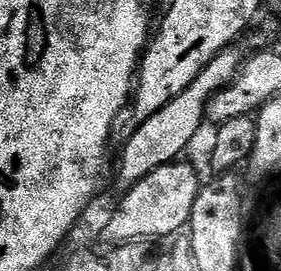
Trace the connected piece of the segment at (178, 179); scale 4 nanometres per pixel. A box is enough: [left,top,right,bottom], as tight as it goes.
[103,160,201,245]

